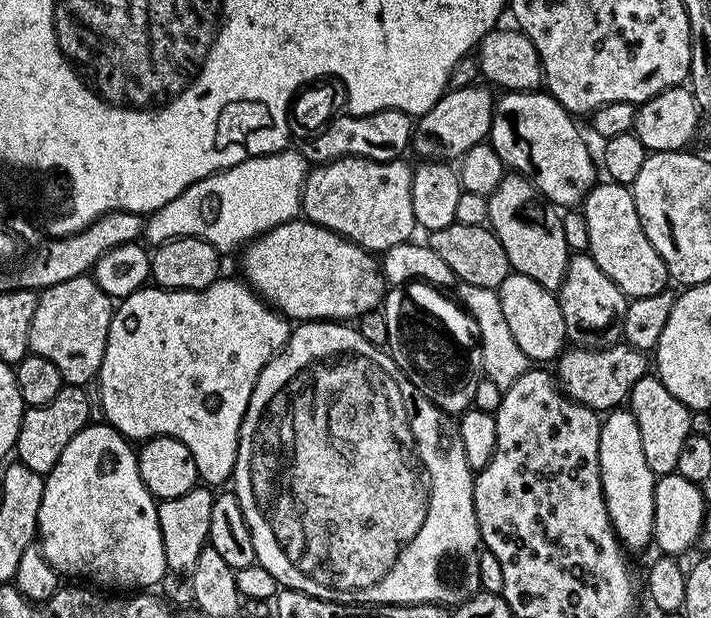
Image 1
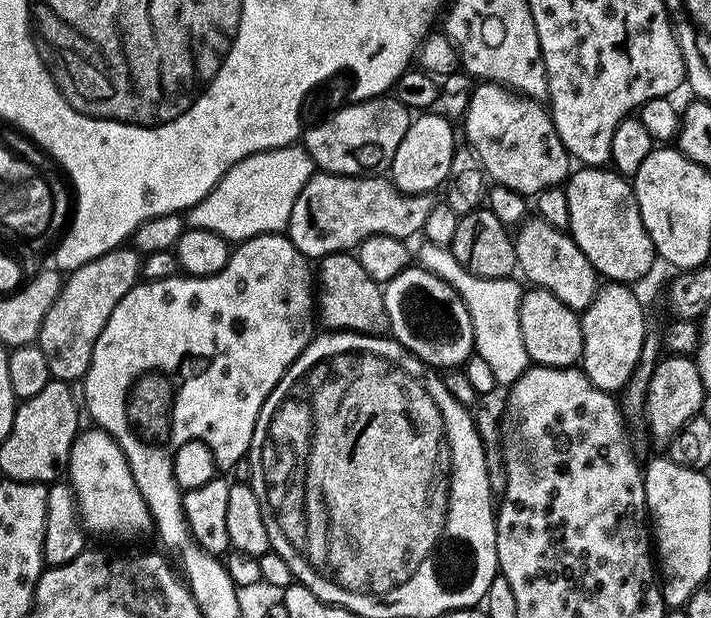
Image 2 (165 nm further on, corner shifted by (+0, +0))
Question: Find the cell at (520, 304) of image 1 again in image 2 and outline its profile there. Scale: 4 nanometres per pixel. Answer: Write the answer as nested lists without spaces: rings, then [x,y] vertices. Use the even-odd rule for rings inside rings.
[[[529,287],[523,293],[520,306],[522,341],[531,363],[546,368],[570,368],[580,364],[582,326],[580,316],[559,300],[550,290]]]

